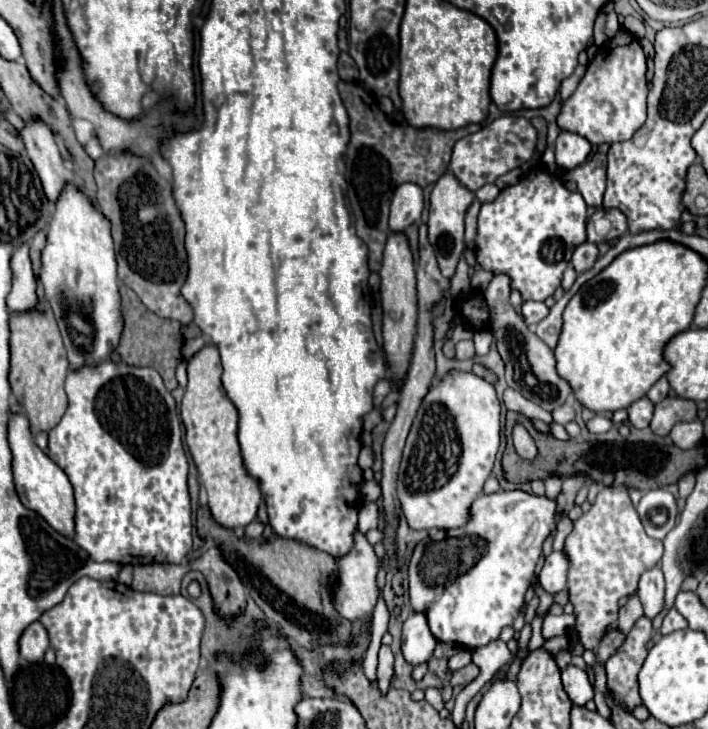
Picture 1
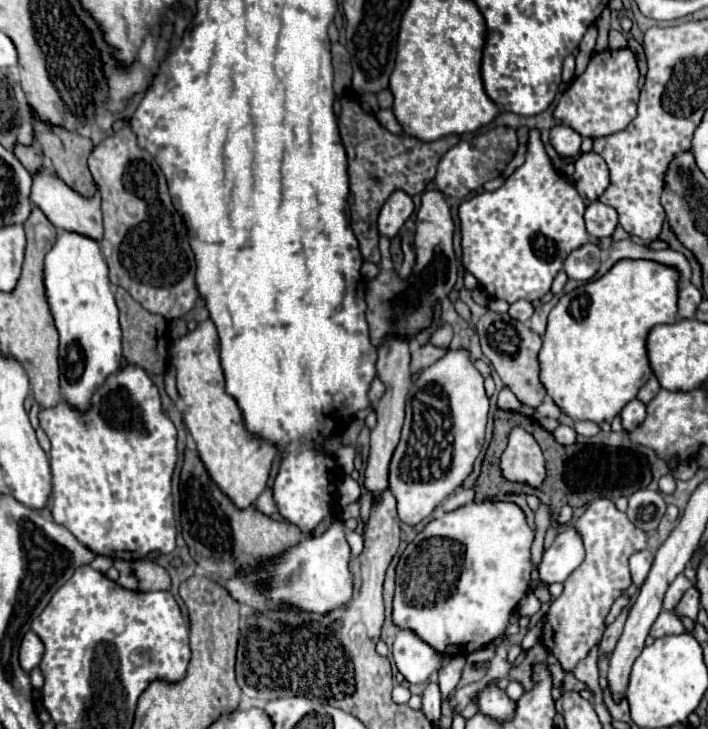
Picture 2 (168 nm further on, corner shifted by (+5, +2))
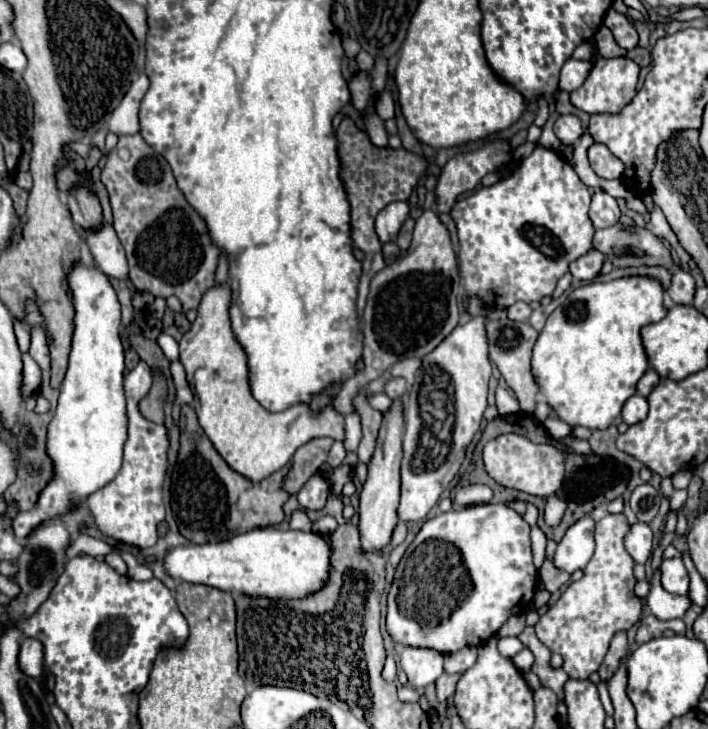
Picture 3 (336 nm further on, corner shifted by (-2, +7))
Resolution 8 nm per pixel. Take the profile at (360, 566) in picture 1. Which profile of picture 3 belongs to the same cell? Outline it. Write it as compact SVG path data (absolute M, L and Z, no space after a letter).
M287 520L284 522L283 530L268 526L216 544L178 546L164 558L166 572L172 578L180 578L184 582L206 584L218 590L246 594L250 598L308 598L328 586L332 572L330 560L334 550L326 536L320 536L316 532L292 530Z

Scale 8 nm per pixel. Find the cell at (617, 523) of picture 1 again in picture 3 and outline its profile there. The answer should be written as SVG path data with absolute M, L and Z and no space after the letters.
M606 514L596 522L596 552L584 568L584 576L572 582L556 604L540 616L536 636L552 652L564 658L564 672L576 680L586 680L602 664L608 644L618 630L630 630L642 610L640 598L634 594L634 560L624 548L630 524L624 514Z

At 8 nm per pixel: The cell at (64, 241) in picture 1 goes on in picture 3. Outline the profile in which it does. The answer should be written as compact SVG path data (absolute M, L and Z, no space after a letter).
M76 260L68 272L68 284L74 298L74 336L68 372L60 388L56 416L48 426L48 454L54 460L54 480L44 488L36 510L20 512L10 518L10 530L18 542L42 522L42 518L58 518L68 512L72 500L82 500L108 484L122 466L122 446L126 442L126 400L122 390L124 378L124 346L120 340L120 302L108 276L94 264Z

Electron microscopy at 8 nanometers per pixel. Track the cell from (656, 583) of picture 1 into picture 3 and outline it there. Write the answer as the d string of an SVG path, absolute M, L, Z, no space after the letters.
M648 524L630 526L630 534L626 536L626 550L634 558L636 564L646 564L654 550L654 534Z

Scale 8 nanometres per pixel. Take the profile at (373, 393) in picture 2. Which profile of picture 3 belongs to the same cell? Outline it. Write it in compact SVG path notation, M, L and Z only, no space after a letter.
M390 378L384 386L384 392L390 396L390 398L400 398L404 392L406 392L406 380L404 378Z

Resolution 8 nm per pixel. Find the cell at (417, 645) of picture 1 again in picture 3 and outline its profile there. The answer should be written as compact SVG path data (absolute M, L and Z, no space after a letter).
M404 646L400 654L400 666L408 676L408 684L418 690L436 682L444 674L442 664L444 664L444 656L438 650L430 650L430 648Z

